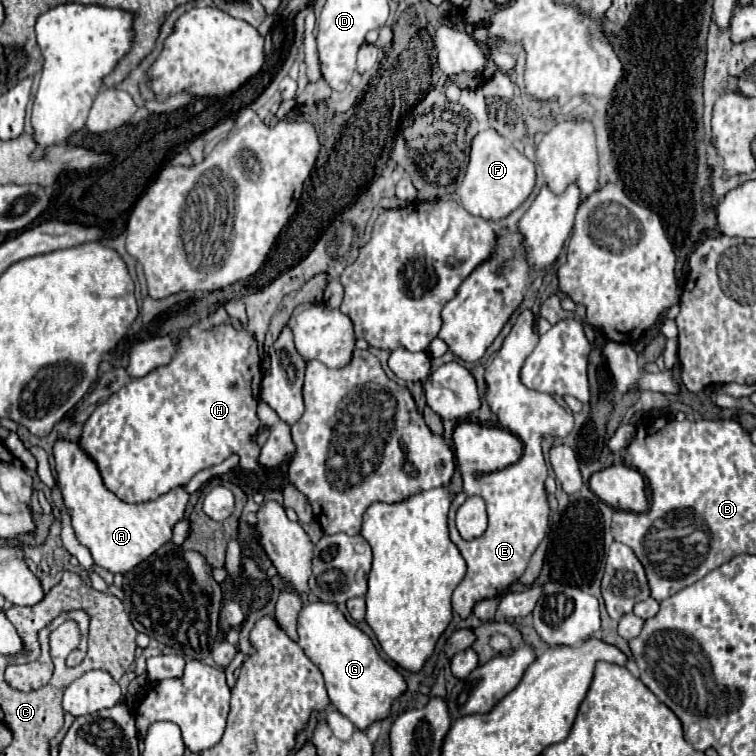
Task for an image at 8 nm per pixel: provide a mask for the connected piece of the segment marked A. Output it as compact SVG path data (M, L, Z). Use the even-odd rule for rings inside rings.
M58 440L54 446L54 458L58 472L56 482L72 516L72 528L78 542L90 550L96 566L110 570L112 574L126 574L154 554L162 544L172 540L172 530L176 522L184 518L184 508L190 498L184 488L170 490L156 500L128 504L116 498L116 494L110 490L104 490L96 464L80 450L76 442Z

